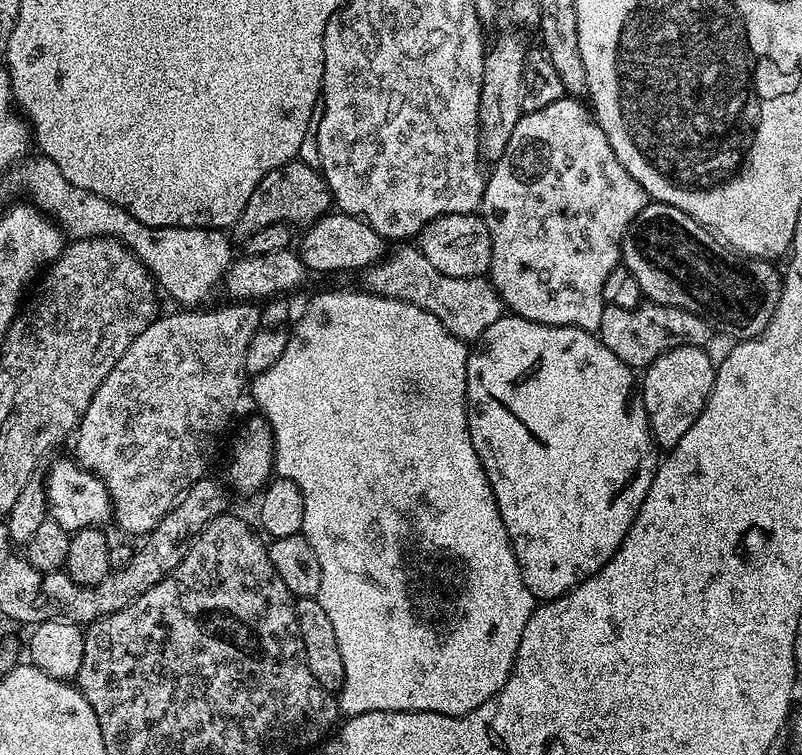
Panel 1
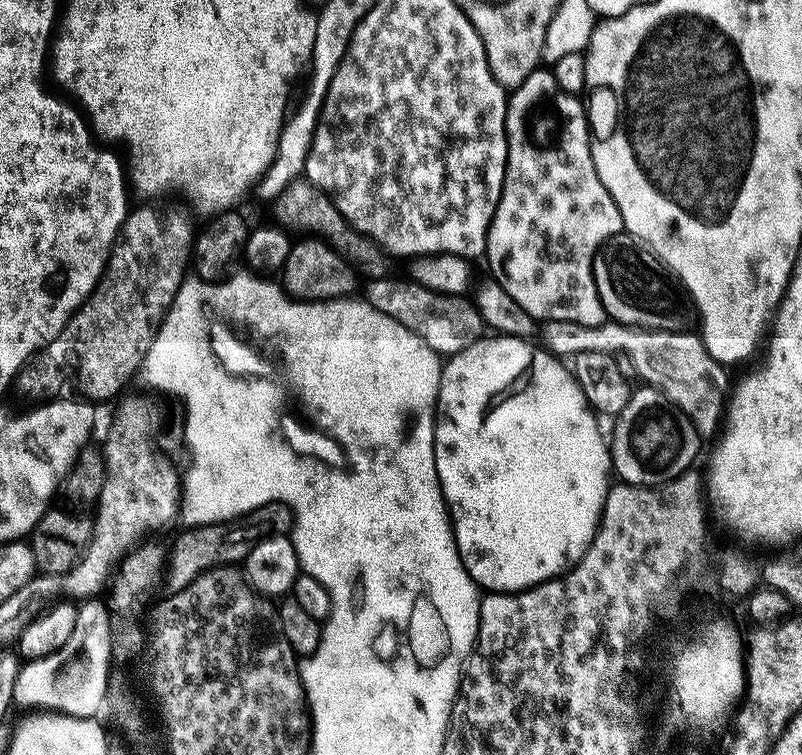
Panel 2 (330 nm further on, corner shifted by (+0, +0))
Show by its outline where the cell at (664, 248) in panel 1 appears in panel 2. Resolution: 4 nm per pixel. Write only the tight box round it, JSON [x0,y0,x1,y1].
[592,234,685,332]

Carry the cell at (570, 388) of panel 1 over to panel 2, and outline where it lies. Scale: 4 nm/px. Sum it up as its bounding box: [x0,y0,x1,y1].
[434,334,613,594]

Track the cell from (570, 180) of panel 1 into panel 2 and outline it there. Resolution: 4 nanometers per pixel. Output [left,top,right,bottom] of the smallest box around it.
[486,70,624,326]

